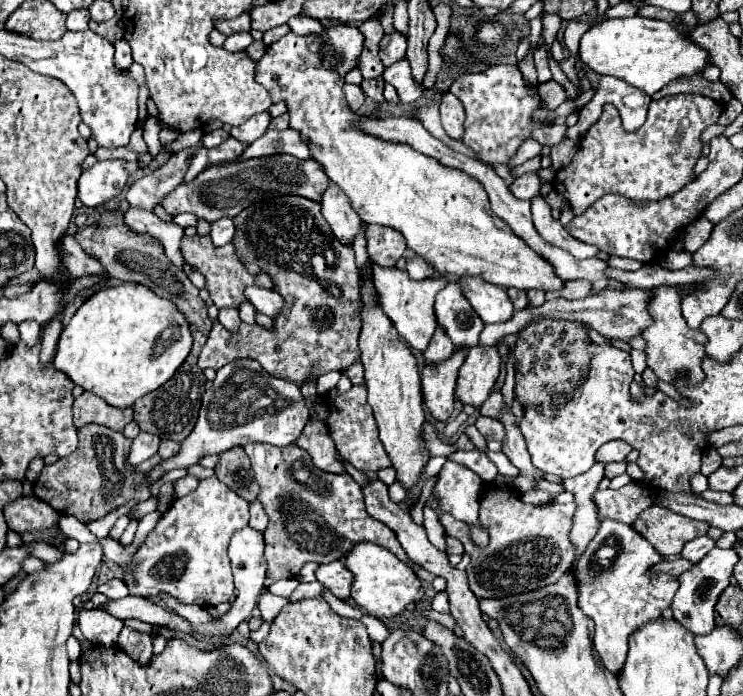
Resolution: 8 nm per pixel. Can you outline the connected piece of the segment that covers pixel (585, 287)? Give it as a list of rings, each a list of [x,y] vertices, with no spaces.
[[[569,281],[569,283],[565,285],[565,289],[561,289],[561,293],[549,293],[549,295],[545,295],[545,297],[547,297],[547,299],[557,299],[557,297],[583,299],[591,295],[591,283],[589,281]]]

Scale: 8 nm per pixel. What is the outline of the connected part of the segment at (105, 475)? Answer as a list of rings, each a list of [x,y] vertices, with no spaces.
[[[89,423],[81,427],[77,453],[71,453],[69,457],[63,457],[53,465],[45,465],[41,477],[35,483],[35,497],[47,501],[59,513],[73,515],[83,523],[101,519],[105,513],[131,499],[149,499],[149,485],[141,485],[145,483],[147,472],[139,475],[127,463],[129,447],[131,439],[105,425]]]

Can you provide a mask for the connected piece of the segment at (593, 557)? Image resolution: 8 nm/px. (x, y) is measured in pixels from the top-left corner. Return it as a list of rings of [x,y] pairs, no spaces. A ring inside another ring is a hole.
[[[605,519],[597,535],[589,543],[587,551],[575,565],[579,583],[579,605],[583,613],[595,621],[593,647],[603,665],[613,673],[619,673],[625,663],[629,635],[645,621],[661,617],[663,609],[669,607],[675,597],[677,579],[667,573],[651,573],[649,569],[661,559],[663,557],[653,549],[653,545],[639,537],[633,525],[621,525],[621,521]],[[607,539],[615,539],[617,543],[613,557],[603,557],[603,561],[597,561],[597,553],[605,547]]]

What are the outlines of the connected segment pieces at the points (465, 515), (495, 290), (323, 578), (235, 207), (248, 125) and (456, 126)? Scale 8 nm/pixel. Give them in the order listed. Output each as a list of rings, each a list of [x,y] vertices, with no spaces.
[[[447,459],[437,483],[433,487],[433,497],[439,501],[443,513],[453,515],[459,521],[471,525],[471,537],[477,545],[487,545],[489,537],[479,529],[479,499],[483,493],[481,477],[469,467]]]
[[[465,277],[459,279],[463,285],[463,293],[469,299],[471,307],[479,313],[483,323],[505,323],[513,317],[513,301],[509,301],[509,295],[505,289],[481,281],[481,277]]]
[[[333,561],[327,565],[319,565],[315,571],[317,581],[327,587],[335,597],[349,601],[351,599],[351,585],[353,585],[353,573],[345,569],[343,561]]]
[[[271,155],[263,159],[245,159],[245,161],[209,165],[193,181],[181,183],[173,193],[169,193],[163,199],[161,205],[173,217],[179,213],[193,213],[199,219],[213,223],[221,217],[235,217],[249,205],[269,199],[269,189],[271,189],[271,197],[287,193],[287,195],[301,195],[313,201],[321,201],[321,195],[327,185],[329,185],[329,177],[325,175],[323,167],[317,161],[301,163],[293,155]]]
[[[265,111],[265,113],[257,113],[257,117],[251,117],[249,121],[245,121],[243,125],[239,127],[233,127],[231,129],[231,137],[239,139],[241,143],[253,143],[255,139],[263,137],[265,131],[269,129],[271,125],[271,113]]]
[[[445,93],[441,101],[441,123],[447,135],[453,139],[459,139],[463,131],[463,121],[465,121],[465,109],[461,101],[453,97],[453,93]]]

